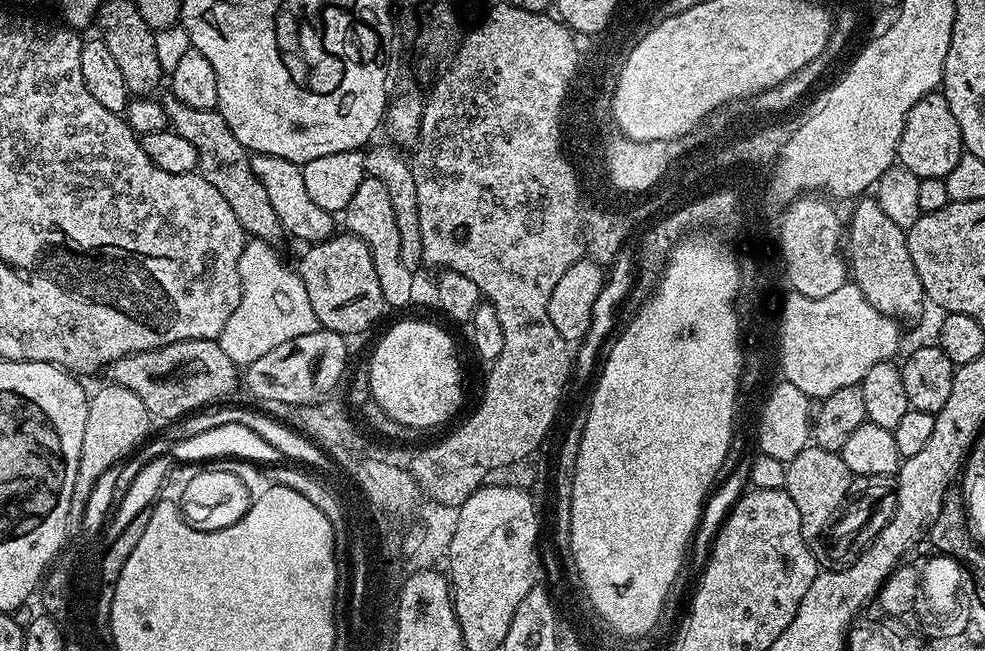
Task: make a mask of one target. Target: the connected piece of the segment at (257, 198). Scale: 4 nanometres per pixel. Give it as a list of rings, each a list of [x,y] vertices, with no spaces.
[[[171,94],[165,95],[162,103],[168,115],[171,131],[176,132],[194,150],[198,150],[196,167],[199,175],[210,182],[210,186],[218,189],[218,194],[226,198],[230,210],[234,210],[234,218],[244,227],[249,237],[257,240],[276,242],[282,236],[282,229],[278,222],[278,214],[274,214],[274,206],[270,206],[270,198],[266,195],[266,186],[254,174],[252,156],[247,148],[234,138],[230,126],[226,126],[226,118],[215,108],[210,110],[194,110],[194,106],[186,106],[186,102],[178,102],[178,98]]]

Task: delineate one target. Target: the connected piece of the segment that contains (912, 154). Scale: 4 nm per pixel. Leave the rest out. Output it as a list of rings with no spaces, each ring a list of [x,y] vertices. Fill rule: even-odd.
[[[937,90],[923,96],[912,107],[904,123],[896,151],[899,163],[915,176],[943,178],[950,174],[950,170],[954,170],[954,166],[958,166],[958,158],[965,152],[964,139],[958,130],[958,118],[954,118],[943,91]]]

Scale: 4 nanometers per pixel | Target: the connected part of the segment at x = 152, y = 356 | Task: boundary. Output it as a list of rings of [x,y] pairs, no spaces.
[[[208,339],[179,340],[154,351],[135,352],[107,365],[107,372],[111,383],[134,390],[153,419],[165,422],[177,421],[223,401],[220,399],[240,384],[239,367],[227,357],[219,341]]]

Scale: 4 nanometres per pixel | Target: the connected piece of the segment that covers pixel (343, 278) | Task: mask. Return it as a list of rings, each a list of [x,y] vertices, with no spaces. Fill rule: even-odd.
[[[333,234],[326,240],[319,240],[317,244],[305,247],[303,250],[304,257],[301,258],[300,264],[298,263],[298,271],[300,274],[300,280],[306,286],[306,298],[310,298],[310,306],[314,306],[314,314],[318,318],[321,328],[328,328],[331,332],[338,333],[339,336],[345,338],[353,338],[359,332],[364,332],[376,319],[380,316],[380,311],[385,311],[386,305],[384,299],[382,298],[382,286],[378,286],[378,274],[374,270],[374,258],[370,254],[370,250],[366,246],[366,242],[362,242],[359,238],[351,234],[343,234],[344,236],[339,236],[339,234]]]

